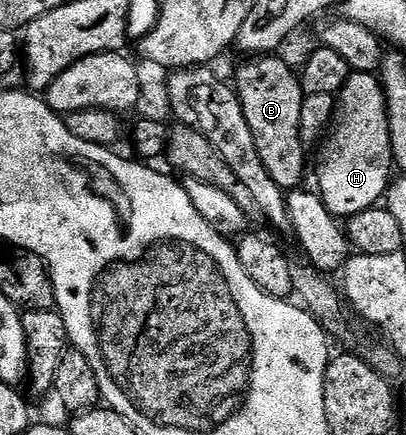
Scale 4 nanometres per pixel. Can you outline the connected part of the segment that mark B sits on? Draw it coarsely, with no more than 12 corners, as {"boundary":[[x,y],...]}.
{"boundary":[[278,55],[238,69],[236,92],[268,175],[303,184],[302,83]]}

